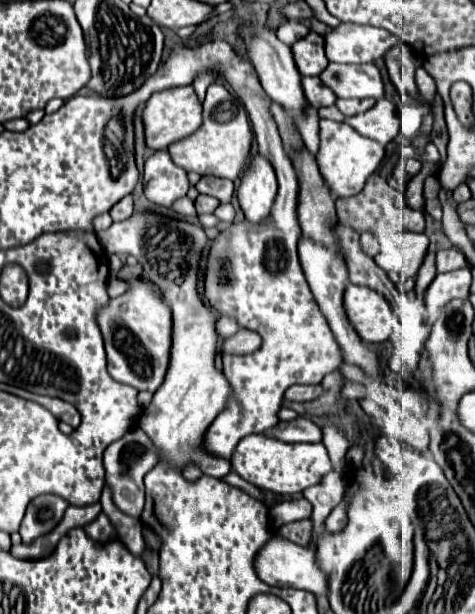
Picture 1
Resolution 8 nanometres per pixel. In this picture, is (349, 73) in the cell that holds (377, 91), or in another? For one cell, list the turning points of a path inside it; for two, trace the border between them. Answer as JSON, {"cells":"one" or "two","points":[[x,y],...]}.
{"cells":"one","points":[[363,82]]}

